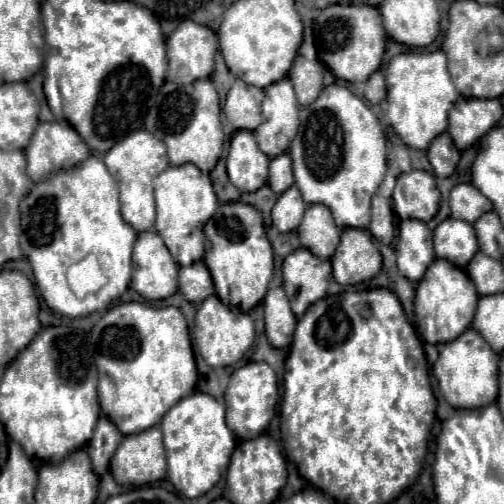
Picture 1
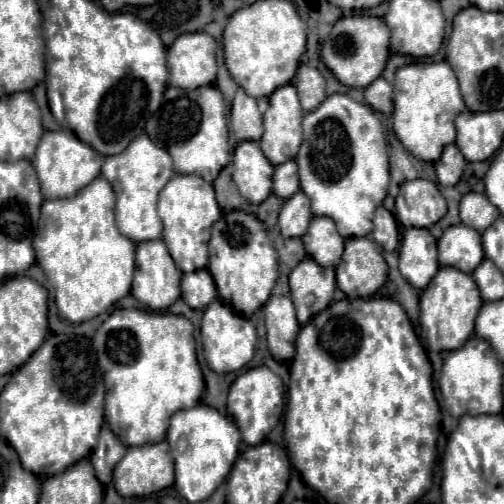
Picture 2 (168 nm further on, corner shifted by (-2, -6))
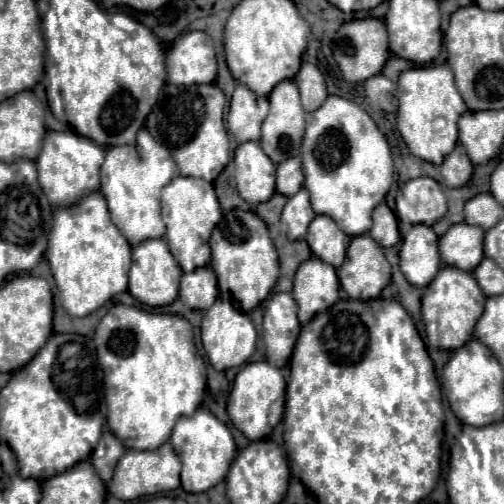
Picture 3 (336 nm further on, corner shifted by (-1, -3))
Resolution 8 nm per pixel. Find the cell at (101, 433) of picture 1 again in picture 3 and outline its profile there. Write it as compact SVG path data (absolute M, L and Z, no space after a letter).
M109 429L103 431L101 435L101 441L97 445L97 449L93 451L91 455L91 463L97 471L97 475L107 483L113 475L113 469L115 469L115 463L123 457L123 443L119 439L115 439L115 435L111 435Z

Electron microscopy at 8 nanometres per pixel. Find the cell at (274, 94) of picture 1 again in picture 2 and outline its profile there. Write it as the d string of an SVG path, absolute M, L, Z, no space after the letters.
M292 84L280 86L270 96L270 108L264 112L264 134L258 142L264 156L274 164L296 158L302 142L302 106Z

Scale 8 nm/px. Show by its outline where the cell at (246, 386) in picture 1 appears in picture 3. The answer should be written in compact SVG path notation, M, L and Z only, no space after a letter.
M267 361L247 363L235 377L229 401L227 401L227 413L233 425L249 439L259 441L265 439L273 427L281 421L285 407L285 379L281 371Z

